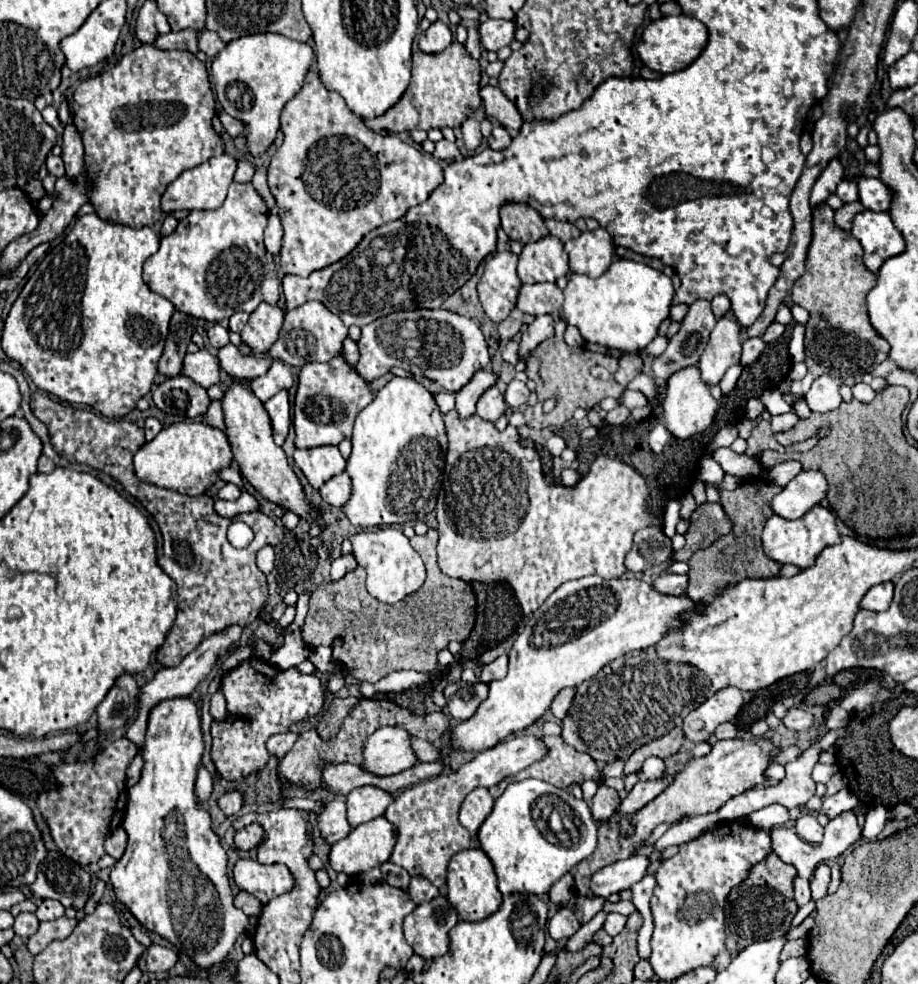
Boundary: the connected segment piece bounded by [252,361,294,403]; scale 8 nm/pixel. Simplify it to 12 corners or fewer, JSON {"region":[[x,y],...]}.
{"region":[[272,361],[264,377],[252,379],[252,393],[264,403],[294,385],[290,365]]}

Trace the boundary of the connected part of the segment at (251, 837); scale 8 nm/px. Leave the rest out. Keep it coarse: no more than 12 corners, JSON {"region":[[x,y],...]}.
{"region":[[258,823],[238,829],[234,845],[240,851],[256,849],[264,841]]}

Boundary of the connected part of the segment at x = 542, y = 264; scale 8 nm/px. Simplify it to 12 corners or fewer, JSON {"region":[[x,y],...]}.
{"region":[[558,237],[524,245],[518,261],[522,283],[556,281],[570,273]]}

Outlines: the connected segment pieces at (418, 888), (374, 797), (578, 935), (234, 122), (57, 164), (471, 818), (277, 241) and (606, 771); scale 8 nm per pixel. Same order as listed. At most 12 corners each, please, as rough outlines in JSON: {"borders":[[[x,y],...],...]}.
{"borders":[[[412,877],[408,893],[414,903],[430,901],[438,889],[424,877]],[[376,787],[348,793],[350,827],[384,815],[392,795]],[[596,913],[570,939],[566,949],[580,951],[602,929],[606,913]],[[220,113],[220,121],[230,137],[242,137],[246,125]],[[50,155],[46,159],[48,173],[62,177],[64,161],[62,157]],[[474,789],[460,807],[460,825],[476,839],[492,811],[488,789]],[[268,217],[264,245],[272,257],[280,255],[284,229],[278,217]],[[616,759],[602,770],[605,777],[622,777],[624,759]]]}

